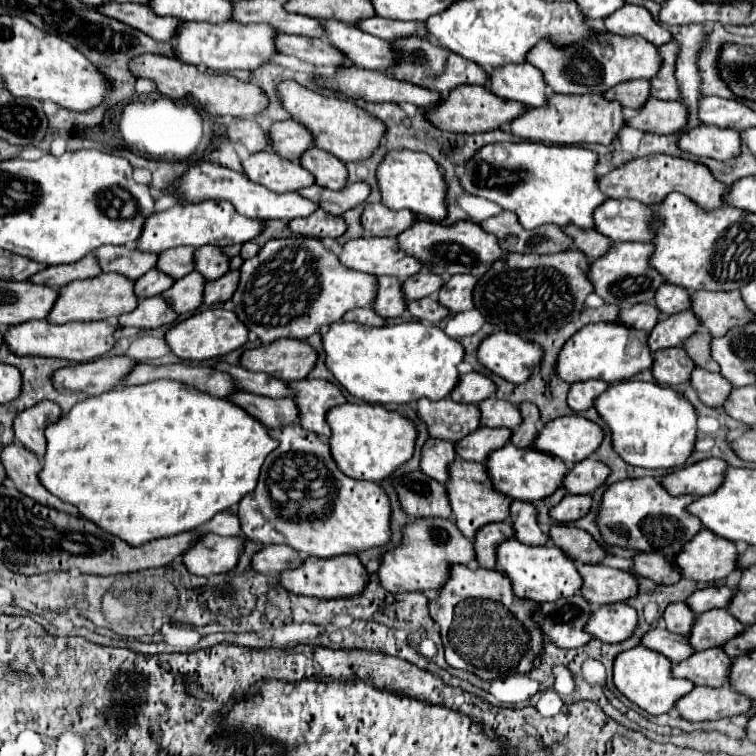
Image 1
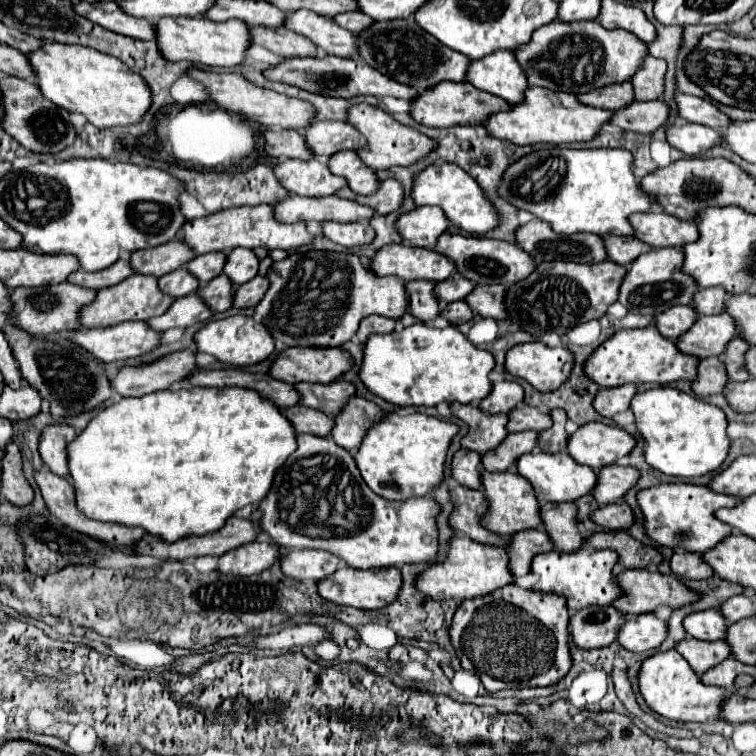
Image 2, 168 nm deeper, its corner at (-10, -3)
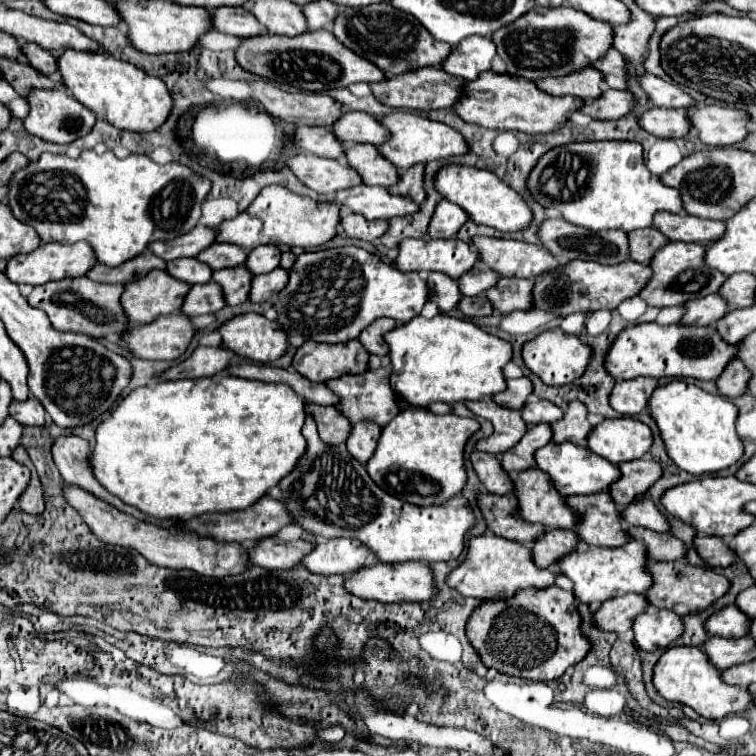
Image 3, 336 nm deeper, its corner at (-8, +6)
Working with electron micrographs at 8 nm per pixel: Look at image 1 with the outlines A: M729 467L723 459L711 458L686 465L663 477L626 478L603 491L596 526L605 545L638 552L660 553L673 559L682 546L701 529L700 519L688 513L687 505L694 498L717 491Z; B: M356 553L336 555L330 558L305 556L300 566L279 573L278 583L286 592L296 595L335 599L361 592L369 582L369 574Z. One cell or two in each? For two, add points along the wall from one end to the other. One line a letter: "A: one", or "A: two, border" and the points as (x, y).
A: two, border (659, 478), (658, 482), (671, 494), (691, 494), (694, 497)
B: one

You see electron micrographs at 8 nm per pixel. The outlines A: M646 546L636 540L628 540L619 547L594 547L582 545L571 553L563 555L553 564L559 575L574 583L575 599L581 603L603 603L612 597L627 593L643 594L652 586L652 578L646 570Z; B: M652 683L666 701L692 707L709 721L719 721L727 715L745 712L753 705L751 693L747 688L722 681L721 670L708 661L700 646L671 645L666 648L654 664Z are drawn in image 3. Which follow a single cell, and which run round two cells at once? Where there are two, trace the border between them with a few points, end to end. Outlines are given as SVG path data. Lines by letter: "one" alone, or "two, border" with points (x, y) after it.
A: one
B: one

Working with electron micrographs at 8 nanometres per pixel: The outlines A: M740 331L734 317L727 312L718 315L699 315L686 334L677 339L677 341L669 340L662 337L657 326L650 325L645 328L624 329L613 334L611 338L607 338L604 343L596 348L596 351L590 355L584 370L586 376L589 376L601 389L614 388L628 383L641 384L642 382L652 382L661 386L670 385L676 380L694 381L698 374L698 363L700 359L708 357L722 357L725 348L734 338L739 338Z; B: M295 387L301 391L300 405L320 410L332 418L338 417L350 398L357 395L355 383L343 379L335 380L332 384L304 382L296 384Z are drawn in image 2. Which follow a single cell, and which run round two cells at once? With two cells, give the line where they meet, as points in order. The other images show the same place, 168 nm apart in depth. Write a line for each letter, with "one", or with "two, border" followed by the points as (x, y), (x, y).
A: two, border (675, 341), (676, 346), (681, 351), (695, 355), (699, 359)
B: one

